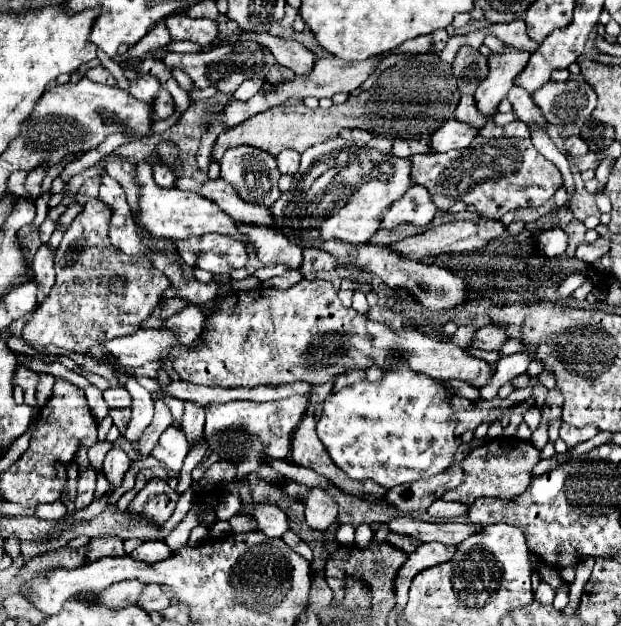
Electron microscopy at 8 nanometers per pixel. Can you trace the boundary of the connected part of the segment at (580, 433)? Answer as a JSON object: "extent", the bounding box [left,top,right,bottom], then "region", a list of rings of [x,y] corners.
{"extent":[560,423,598,447],"region":[[[562,423],[562,427],[560,427],[560,439],[562,439],[568,447],[574,447],[574,445],[578,445],[578,443],[582,443],[582,441],[588,441],[588,439],[592,439],[596,433],[598,433],[598,429],[594,429],[594,425],[574,427],[574,425]]]}

